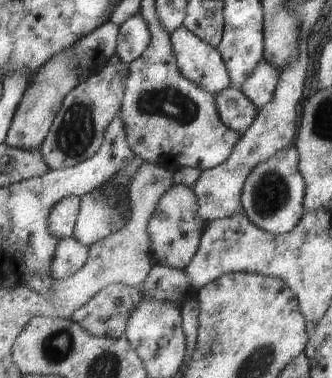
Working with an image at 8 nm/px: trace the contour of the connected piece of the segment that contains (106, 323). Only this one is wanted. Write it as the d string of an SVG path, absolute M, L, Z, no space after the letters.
M115 283L97 292L85 306L77 308L70 319L93 336L122 338L141 294L141 287Z

